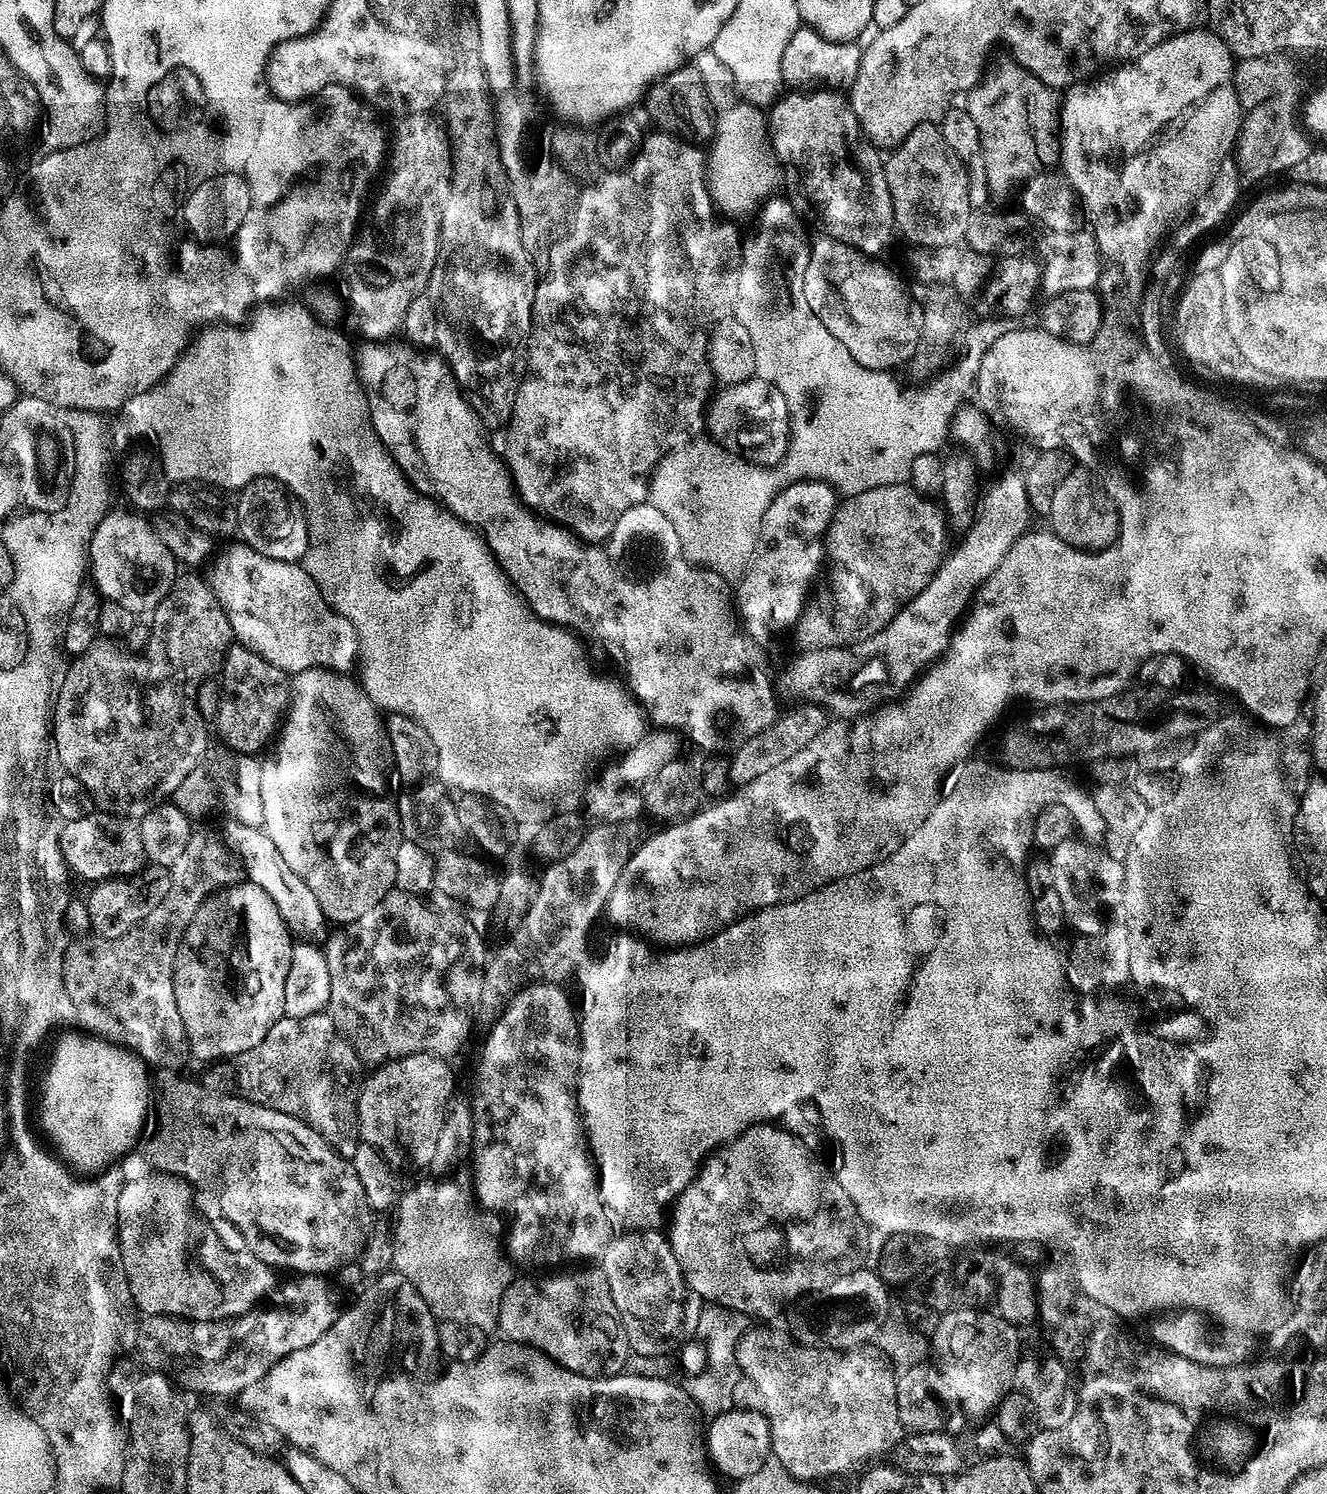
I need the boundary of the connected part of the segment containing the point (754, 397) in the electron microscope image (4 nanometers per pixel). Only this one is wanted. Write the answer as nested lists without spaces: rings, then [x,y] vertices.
[[[747,378],[738,384],[721,387],[719,391],[721,392],[717,396],[715,393],[711,397],[706,408],[706,432],[707,428],[709,432],[707,435],[723,448],[729,457],[739,458],[744,462],[759,461],[759,456],[766,455],[768,451],[777,451],[776,453],[779,453],[782,448],[782,428],[781,425],[780,428],[776,425],[776,408],[778,412],[778,404],[774,399],[773,389],[769,388],[766,381]]]

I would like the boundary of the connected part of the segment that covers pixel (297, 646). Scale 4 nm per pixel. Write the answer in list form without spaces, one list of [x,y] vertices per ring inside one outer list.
[[[243,542],[235,543],[217,554],[206,577],[208,588],[228,620],[230,632],[236,635],[235,643],[258,654],[284,674],[311,668],[351,673],[358,660],[354,634],[342,617],[317,603],[303,567],[296,562],[287,564],[266,558]]]

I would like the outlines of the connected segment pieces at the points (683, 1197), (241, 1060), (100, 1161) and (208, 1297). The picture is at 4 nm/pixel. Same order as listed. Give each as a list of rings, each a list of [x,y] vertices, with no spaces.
[[[772,1122],[752,1124],[743,1132],[736,1133],[729,1139],[728,1143],[720,1145],[699,1165],[696,1177],[684,1188],[683,1192],[676,1197],[670,1208],[670,1219],[667,1221],[668,1232],[666,1241],[669,1250],[680,1267],[680,1273],[684,1275],[684,1282],[689,1293],[704,1299],[703,1303],[708,1306],[715,1306],[727,1310],[729,1313],[741,1312],[744,1316],[757,1316],[757,1321],[768,1322],[772,1312],[776,1312],[789,1302],[807,1296],[809,1292],[822,1290],[835,1276],[840,1275],[848,1255],[853,1254],[856,1248],[855,1230],[853,1221],[848,1216],[840,1213],[836,1200],[832,1197],[833,1189],[830,1187],[830,1180],[824,1177],[822,1169],[816,1165],[812,1152],[792,1132],[784,1128],[775,1128],[777,1125]]]
[[[327,1011],[302,1017],[281,1015],[273,1020],[257,1044],[242,1050],[236,1056],[213,1063],[212,1072],[202,1077],[202,1083],[209,1090],[219,1090],[230,1096],[241,1096],[243,1100],[249,1100],[258,1106],[290,1114],[290,1118],[298,1118],[306,1126],[310,1126],[310,1130],[317,1132],[331,1148],[344,1150],[344,1147],[347,1149],[354,1140],[356,1092],[354,1084],[352,1088],[352,1067],[355,1064],[358,1064],[356,1052],[344,1039],[340,1029],[336,1027],[336,1021]]]
[[[80,1032],[62,1037],[52,1052],[55,1064],[49,1072],[45,1123],[60,1144],[65,1165],[80,1174],[96,1174],[135,1146],[148,1116],[149,1069],[123,1043]]]
[[[171,1174],[152,1175],[156,1176],[140,1176],[129,1184],[128,1181],[121,1183],[114,1205],[115,1251],[118,1253],[118,1264],[120,1260],[120,1268],[124,1271],[124,1284],[128,1287],[128,1296],[136,1303],[137,1310],[144,1316],[175,1316],[182,1320],[226,1320],[230,1316],[253,1311],[254,1306],[259,1305],[256,1303],[272,1288],[273,1269],[260,1260],[255,1260],[253,1256],[249,1256],[247,1251],[235,1252],[234,1249],[227,1248],[220,1241],[219,1234],[212,1229],[215,1227],[209,1226],[198,1215],[190,1199],[190,1190],[184,1181],[177,1180]]]

